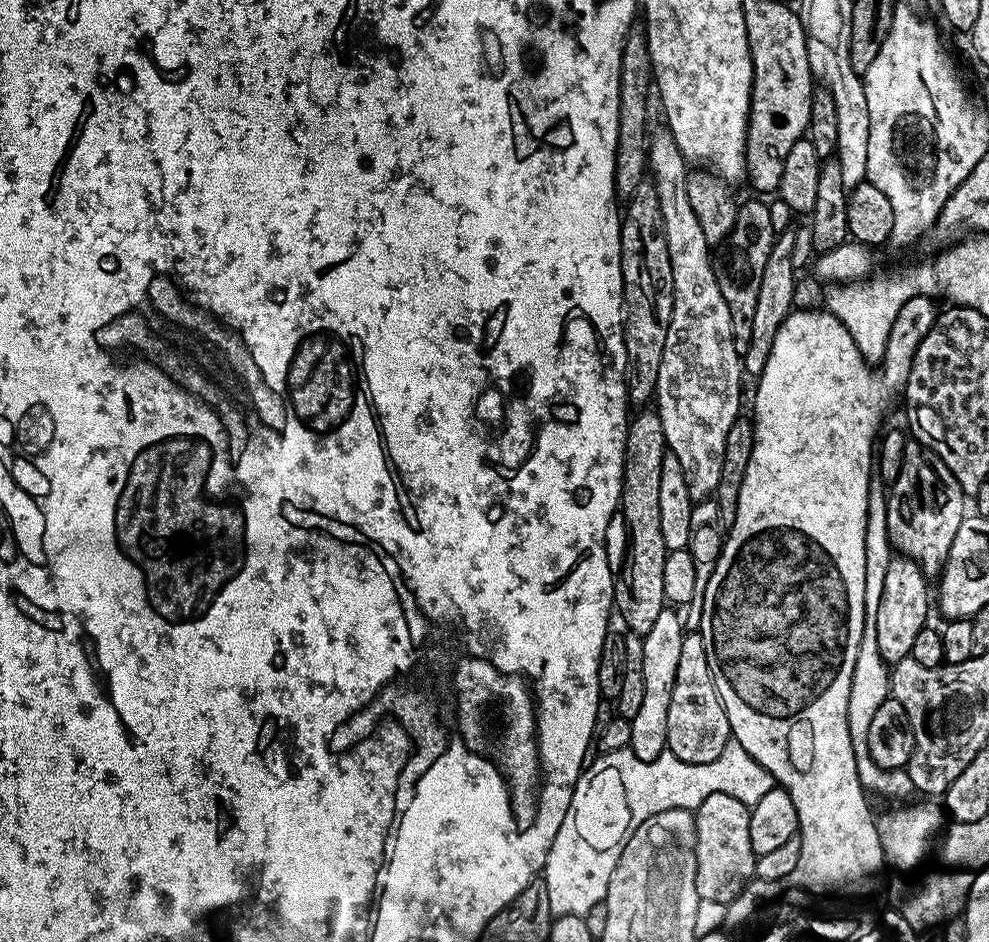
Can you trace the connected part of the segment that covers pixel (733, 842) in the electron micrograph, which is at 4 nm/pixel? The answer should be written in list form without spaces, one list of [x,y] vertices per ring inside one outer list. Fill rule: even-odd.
[[[710,794],[694,810],[696,817],[696,885],[700,899],[729,905],[742,890],[753,883],[756,875],[756,855],[750,846],[750,808],[730,794]]]

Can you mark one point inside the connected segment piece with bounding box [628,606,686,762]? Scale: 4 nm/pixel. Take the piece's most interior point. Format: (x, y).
(662, 647)

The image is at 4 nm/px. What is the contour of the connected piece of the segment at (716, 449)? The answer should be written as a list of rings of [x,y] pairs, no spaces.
[[[660,130],[660,133],[651,137],[648,146],[648,165],[650,176],[656,179],[655,199],[658,201],[658,216],[662,221],[662,231],[668,240],[668,249],[670,250],[670,266],[674,270],[674,306],[670,314],[670,326],[666,330],[666,346],[662,350],[662,366],[658,366],[658,382],[656,383],[656,395],[654,397],[655,407],[662,418],[662,434],[667,451],[674,454],[674,458],[678,458],[678,462],[682,465],[682,474],[686,477],[686,486],[690,490],[690,498],[693,502],[698,500],[709,499],[715,493],[718,486],[718,478],[722,478],[722,458],[726,454],[726,433],[729,432],[730,426],[734,426],[736,417],[741,415],[740,408],[740,376],[742,377],[742,358],[734,350],[734,338],[731,334],[730,309],[724,298],[722,291],[719,290],[719,282],[716,280],[716,268],[712,264],[712,256],[710,246],[706,242],[706,234],[702,234],[702,226],[698,226],[698,217],[694,215],[694,210],[690,206],[690,198],[686,198],[686,178],[688,177],[690,168],[684,159],[684,155],[678,150],[678,146],[674,142],[674,138],[667,130]]]

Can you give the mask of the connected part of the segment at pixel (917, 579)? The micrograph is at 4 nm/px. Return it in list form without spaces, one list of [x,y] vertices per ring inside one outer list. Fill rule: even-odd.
[[[899,554],[891,557],[886,568],[877,616],[878,650],[890,666],[912,655],[914,638],[918,635],[918,630],[922,630],[929,623],[928,584],[929,577],[924,575],[924,571],[913,560]]]

